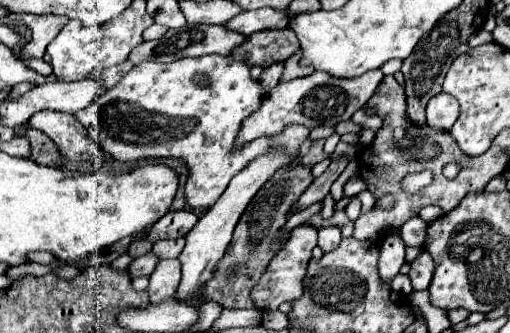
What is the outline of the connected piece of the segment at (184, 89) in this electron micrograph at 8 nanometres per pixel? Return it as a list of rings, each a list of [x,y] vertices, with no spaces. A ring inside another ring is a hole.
[[[205,55],[195,59],[177,59],[171,63],[155,63],[147,61],[133,67],[113,89],[105,91],[91,107],[77,113],[79,121],[87,127],[89,135],[99,143],[105,151],[109,151],[119,161],[135,161],[143,157],[175,157],[189,163],[189,183],[185,185],[187,205],[189,207],[205,207],[209,209],[221,193],[227,189],[233,175],[243,171],[247,163],[261,155],[273,155],[283,151],[295,159],[303,141],[309,139],[309,127],[303,125],[287,125],[277,135],[265,135],[253,139],[245,145],[235,145],[235,139],[241,131],[241,123],[245,117],[253,115],[261,103],[261,83],[255,81],[249,73],[249,65],[239,59],[229,59],[223,55]],[[197,77],[205,77],[209,81],[207,87],[199,87]]]

